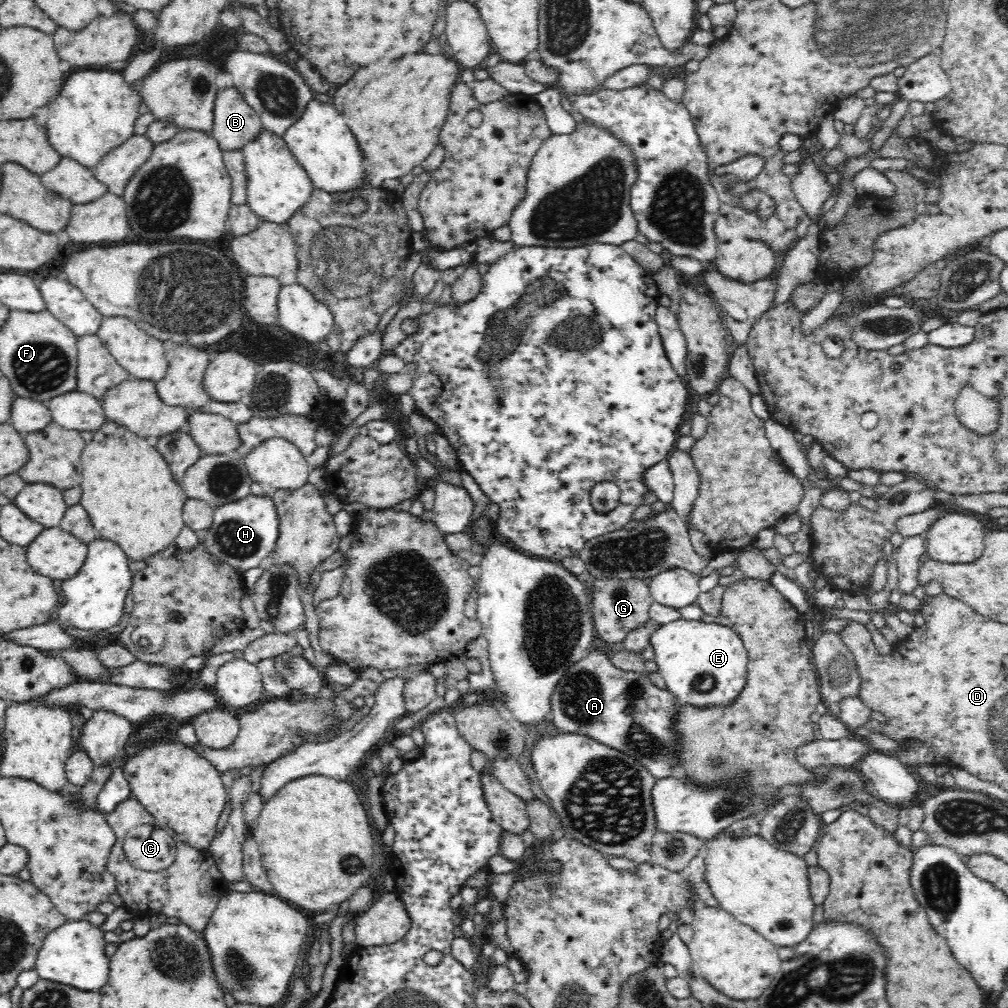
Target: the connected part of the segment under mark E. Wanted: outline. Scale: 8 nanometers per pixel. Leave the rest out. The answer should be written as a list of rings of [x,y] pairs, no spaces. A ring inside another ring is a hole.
[[[672,620],[662,624],[652,632],[650,644],[653,646],[658,672],[679,704],[690,706],[728,706],[736,700],[736,696],[744,690],[747,680],[747,667],[749,664],[748,651],[742,639],[731,628],[714,622],[704,623],[700,620]]]

